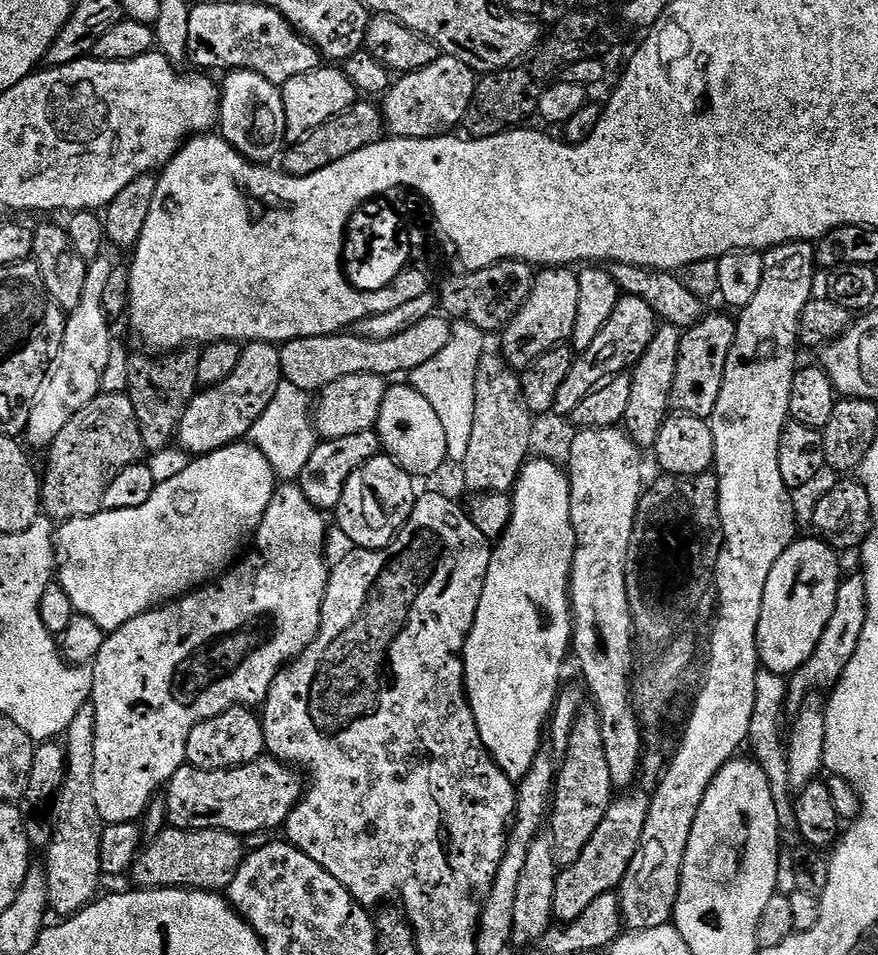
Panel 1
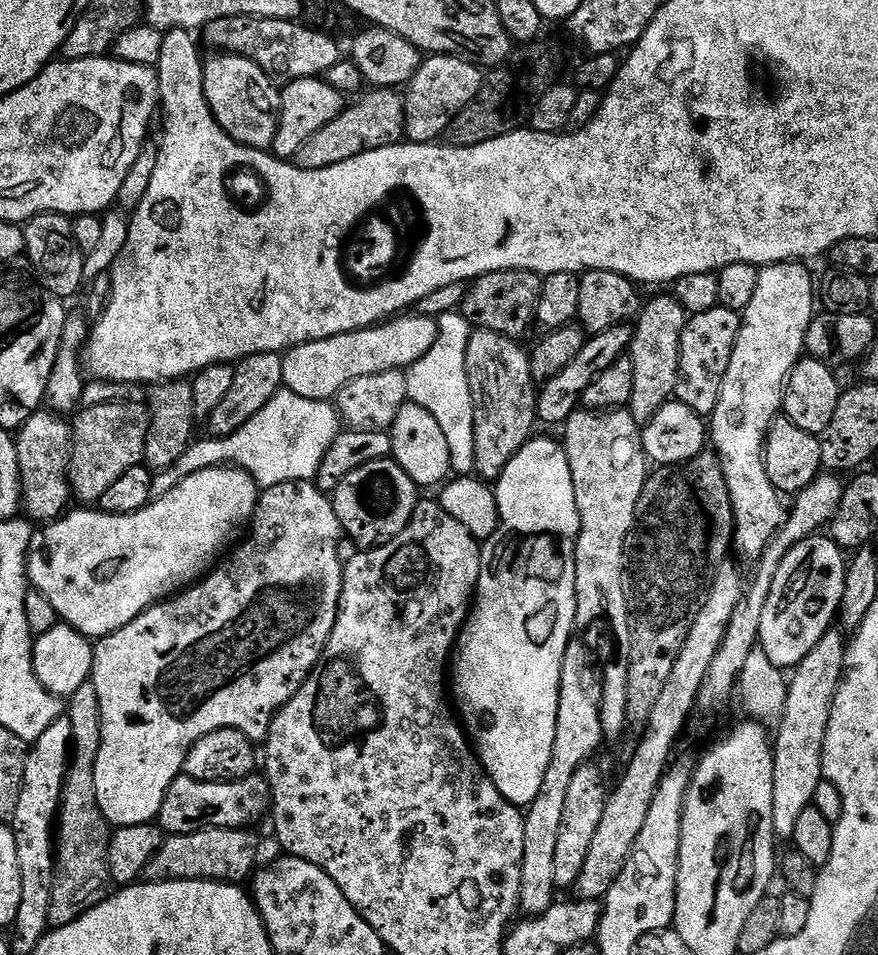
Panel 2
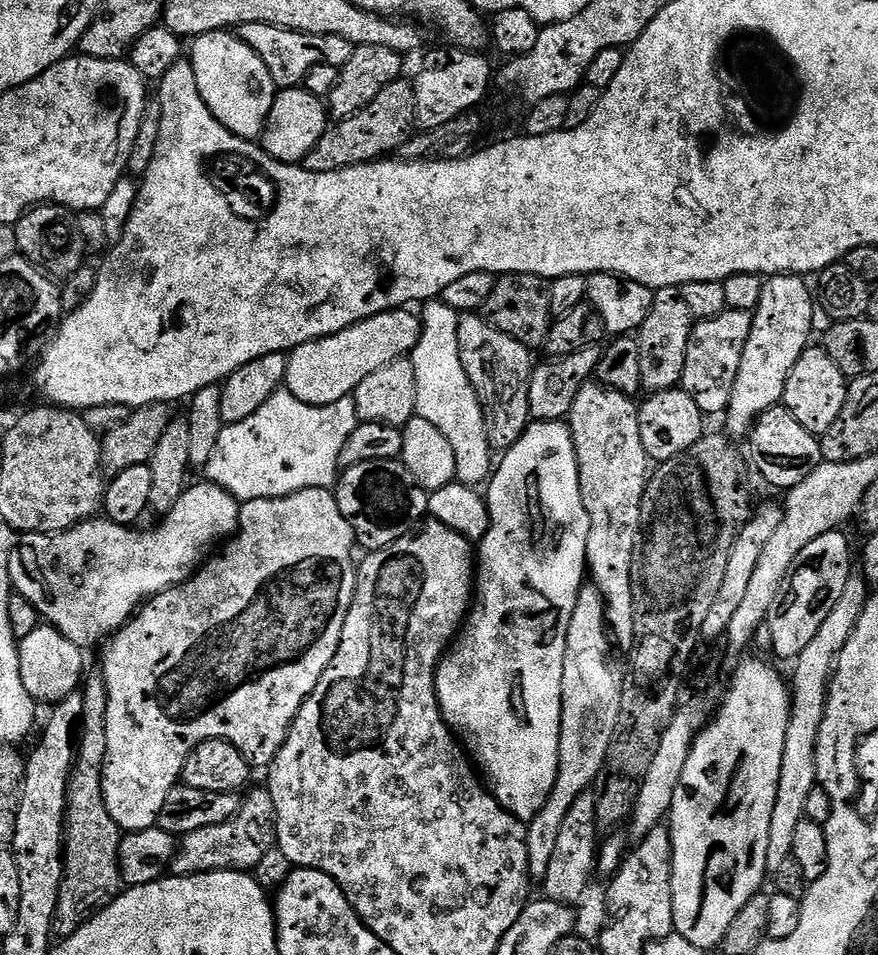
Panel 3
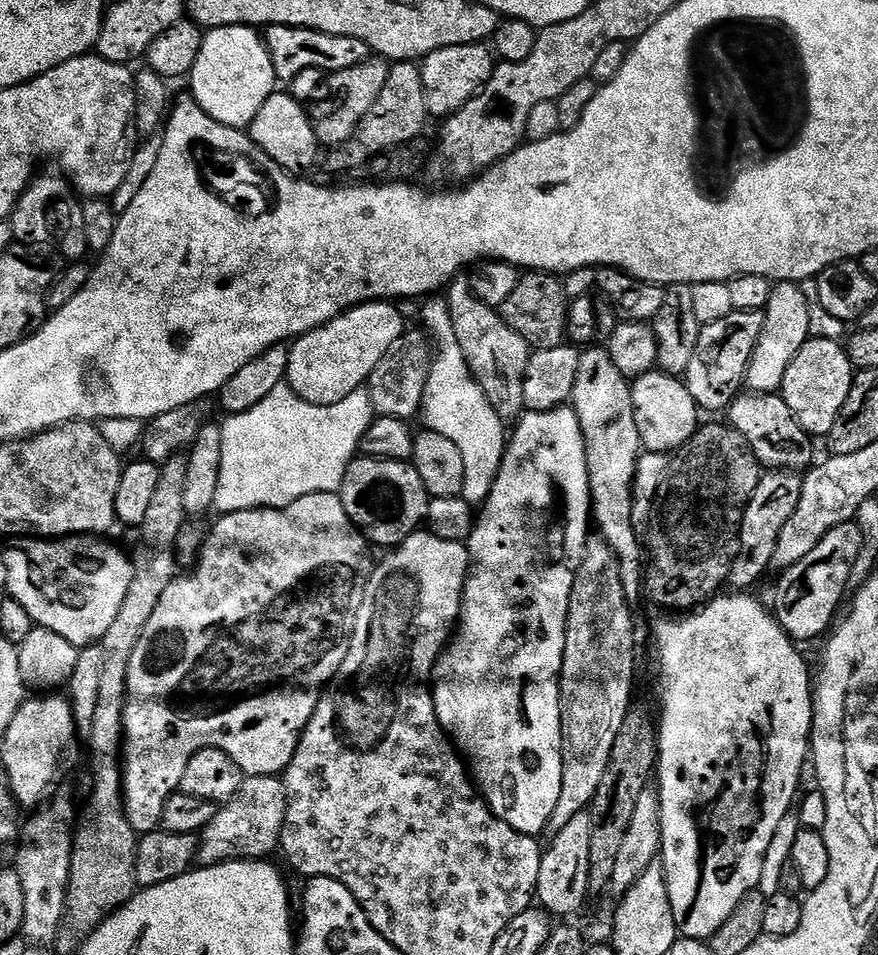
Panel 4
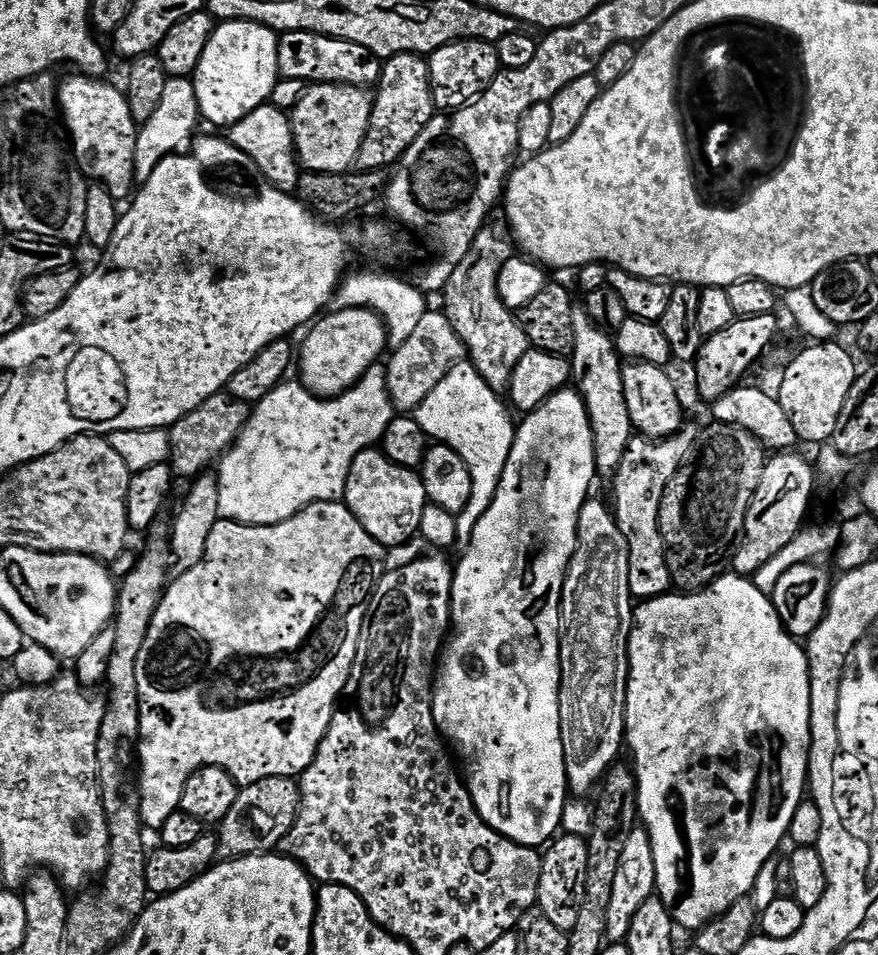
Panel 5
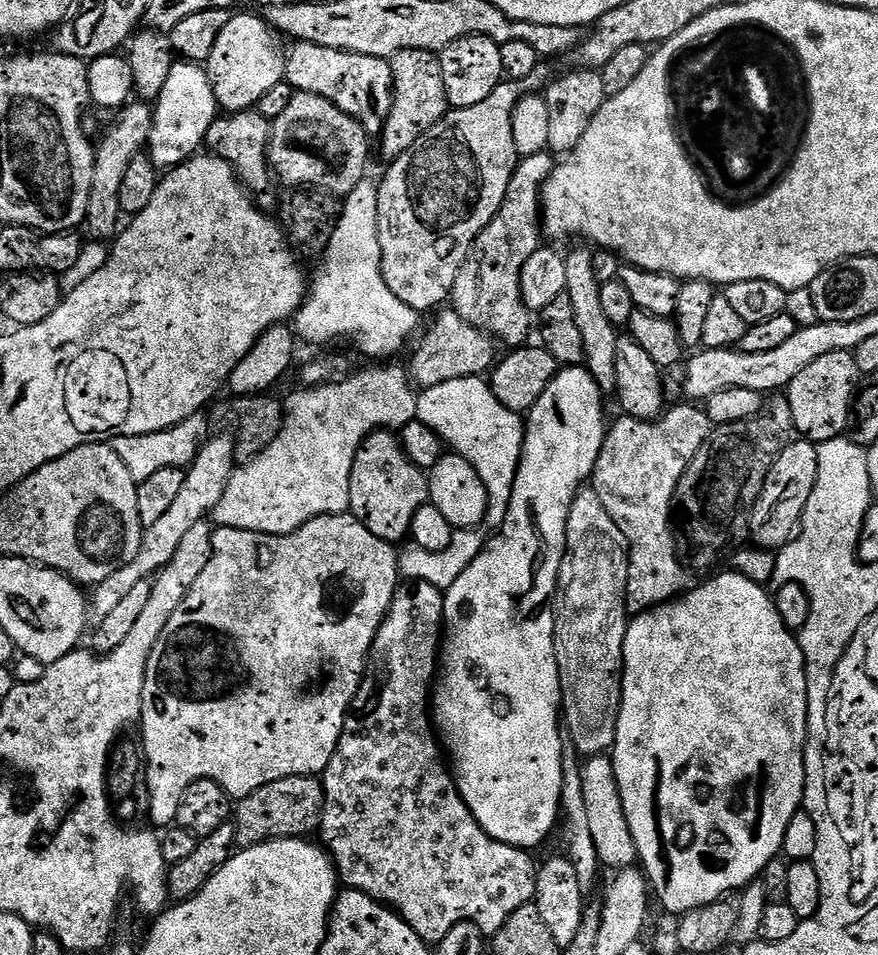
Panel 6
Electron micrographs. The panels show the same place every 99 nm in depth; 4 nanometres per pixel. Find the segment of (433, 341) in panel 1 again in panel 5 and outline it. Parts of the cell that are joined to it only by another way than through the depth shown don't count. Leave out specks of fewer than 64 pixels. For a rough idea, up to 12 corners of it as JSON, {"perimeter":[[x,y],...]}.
{"perimeter":[[369,308],[321,315],[298,348],[298,380],[341,396],[388,348]]}

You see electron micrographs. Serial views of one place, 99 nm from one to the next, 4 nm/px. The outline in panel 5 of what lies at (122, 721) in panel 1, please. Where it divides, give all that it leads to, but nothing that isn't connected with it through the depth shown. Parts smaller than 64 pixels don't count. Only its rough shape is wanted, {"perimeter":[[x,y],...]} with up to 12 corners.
{"perimeter":[[340,500],[217,522],[138,654],[145,829],[296,778],[386,549]]}

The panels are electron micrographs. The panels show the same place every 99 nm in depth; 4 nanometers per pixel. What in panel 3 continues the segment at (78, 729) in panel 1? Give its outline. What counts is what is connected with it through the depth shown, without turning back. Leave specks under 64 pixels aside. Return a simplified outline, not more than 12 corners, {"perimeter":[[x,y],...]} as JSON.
{"perimeter":[[106,682],[84,713],[64,810],[52,930],[74,934],[122,891],[106,810]]}

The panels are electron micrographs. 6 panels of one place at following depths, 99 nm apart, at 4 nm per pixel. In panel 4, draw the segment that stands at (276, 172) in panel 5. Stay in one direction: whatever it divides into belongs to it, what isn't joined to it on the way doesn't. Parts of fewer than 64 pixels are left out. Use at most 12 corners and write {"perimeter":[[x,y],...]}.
{"perimeter":[[284,90],[246,131],[289,174],[308,174],[322,145],[309,109]]}

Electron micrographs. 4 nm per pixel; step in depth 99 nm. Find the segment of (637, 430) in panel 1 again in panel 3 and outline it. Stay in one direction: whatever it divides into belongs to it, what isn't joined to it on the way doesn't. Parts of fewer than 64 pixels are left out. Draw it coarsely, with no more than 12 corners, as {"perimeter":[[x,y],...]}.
{"perimeter":[[658,288],[642,322],[641,389],[675,388],[693,318],[679,288]]}

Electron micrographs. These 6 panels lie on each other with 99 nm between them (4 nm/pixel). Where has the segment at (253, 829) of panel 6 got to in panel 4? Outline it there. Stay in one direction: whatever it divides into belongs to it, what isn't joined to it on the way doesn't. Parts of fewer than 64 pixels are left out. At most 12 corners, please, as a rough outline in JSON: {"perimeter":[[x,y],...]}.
{"perimeter":[[250,776],[199,833],[203,867],[263,861],[286,818],[280,776]]}

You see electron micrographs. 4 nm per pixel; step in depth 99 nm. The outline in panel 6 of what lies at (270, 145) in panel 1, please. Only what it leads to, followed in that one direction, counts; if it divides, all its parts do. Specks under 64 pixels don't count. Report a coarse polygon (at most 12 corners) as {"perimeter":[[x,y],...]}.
{"perimeter":[[236,16],[206,61],[217,105],[247,112],[285,83],[286,44]]}

